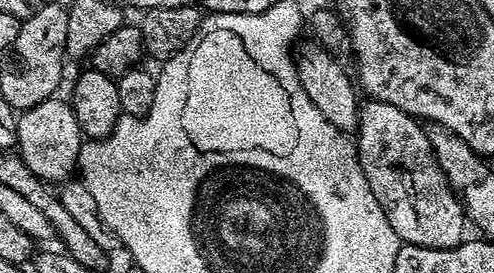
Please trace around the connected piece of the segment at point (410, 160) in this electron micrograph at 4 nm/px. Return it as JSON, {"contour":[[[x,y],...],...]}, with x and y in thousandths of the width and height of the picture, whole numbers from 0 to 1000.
{"contour":[[[745,359],[727,396],[723,564],[731,619],[739,634],[739,663],[747,663],[747,692],[755,692],[755,722],[763,722],[763,751],[779,766],[779,795],[787,795],[787,824],[796,824],[796,853],[804,853],[810,883],[868,912],[909,912],[939,886],[941,762],[921,689],[901,648],[868,531],[858,454],[850,440],[804,399],[804,385]]]}

